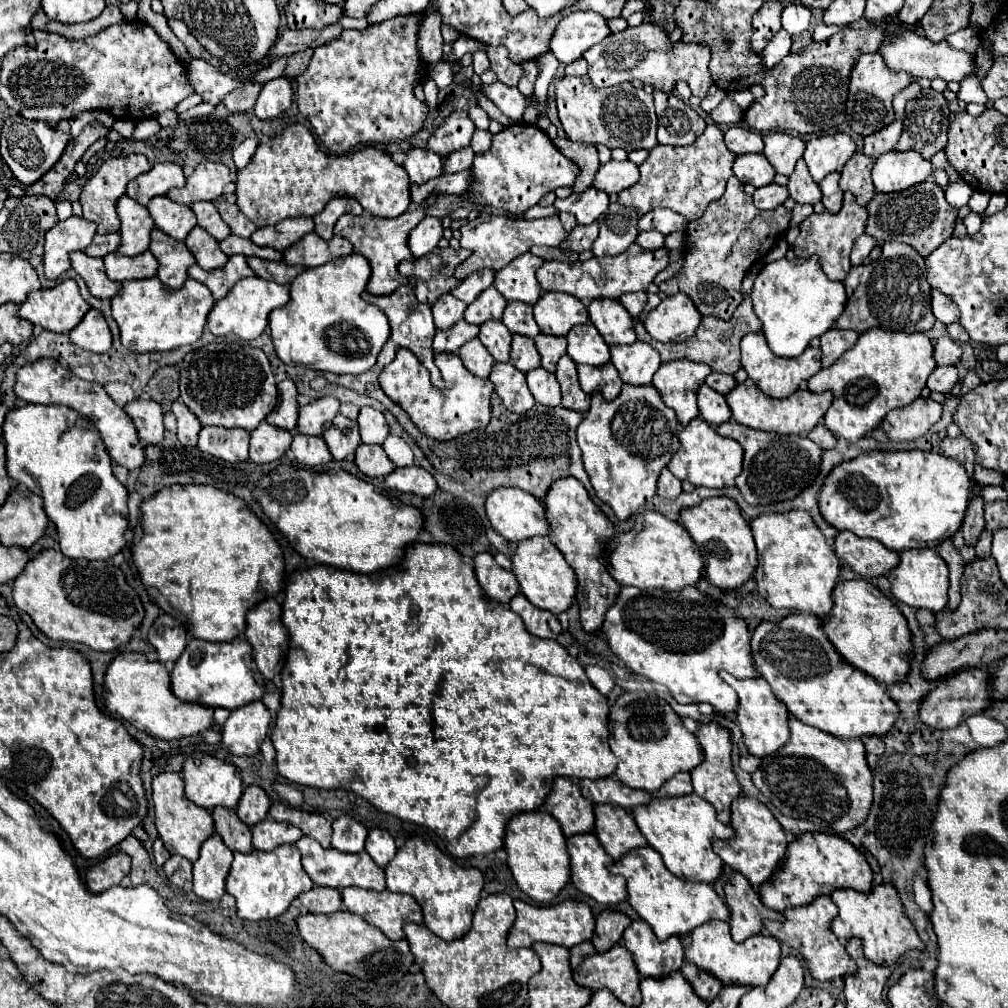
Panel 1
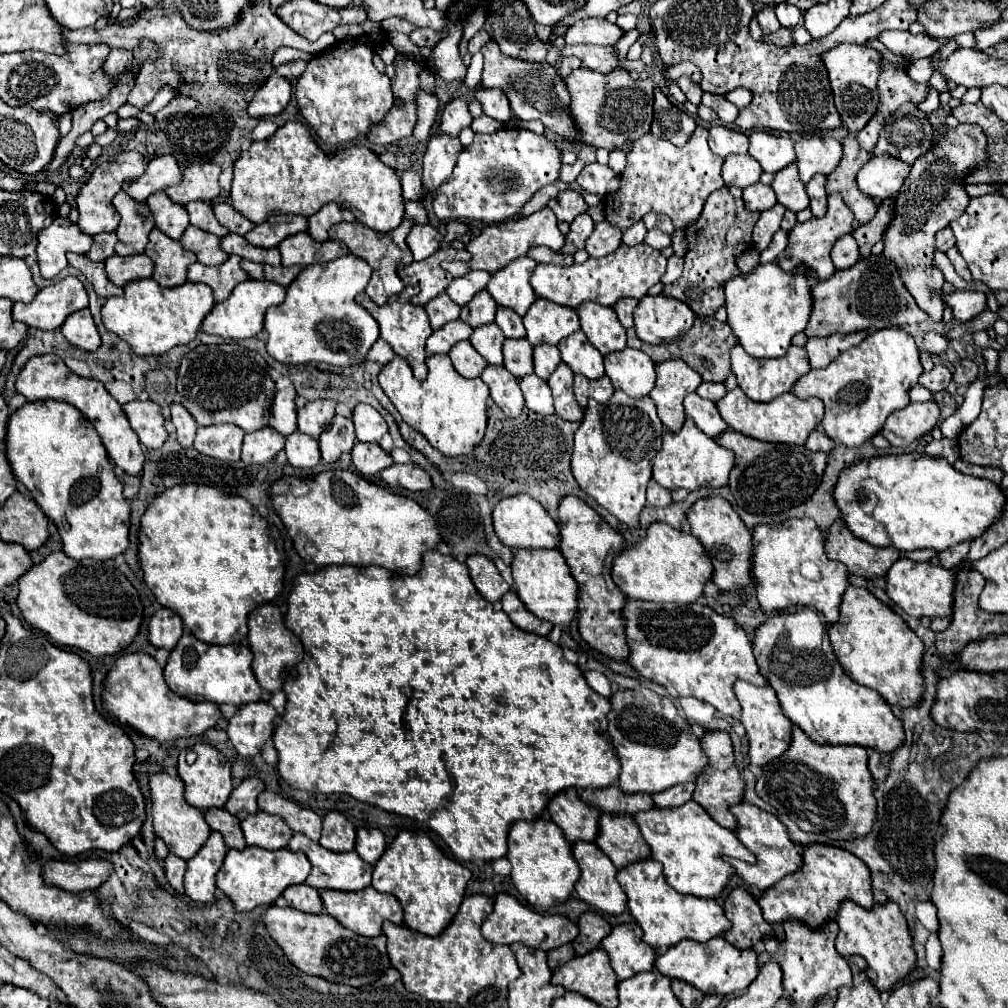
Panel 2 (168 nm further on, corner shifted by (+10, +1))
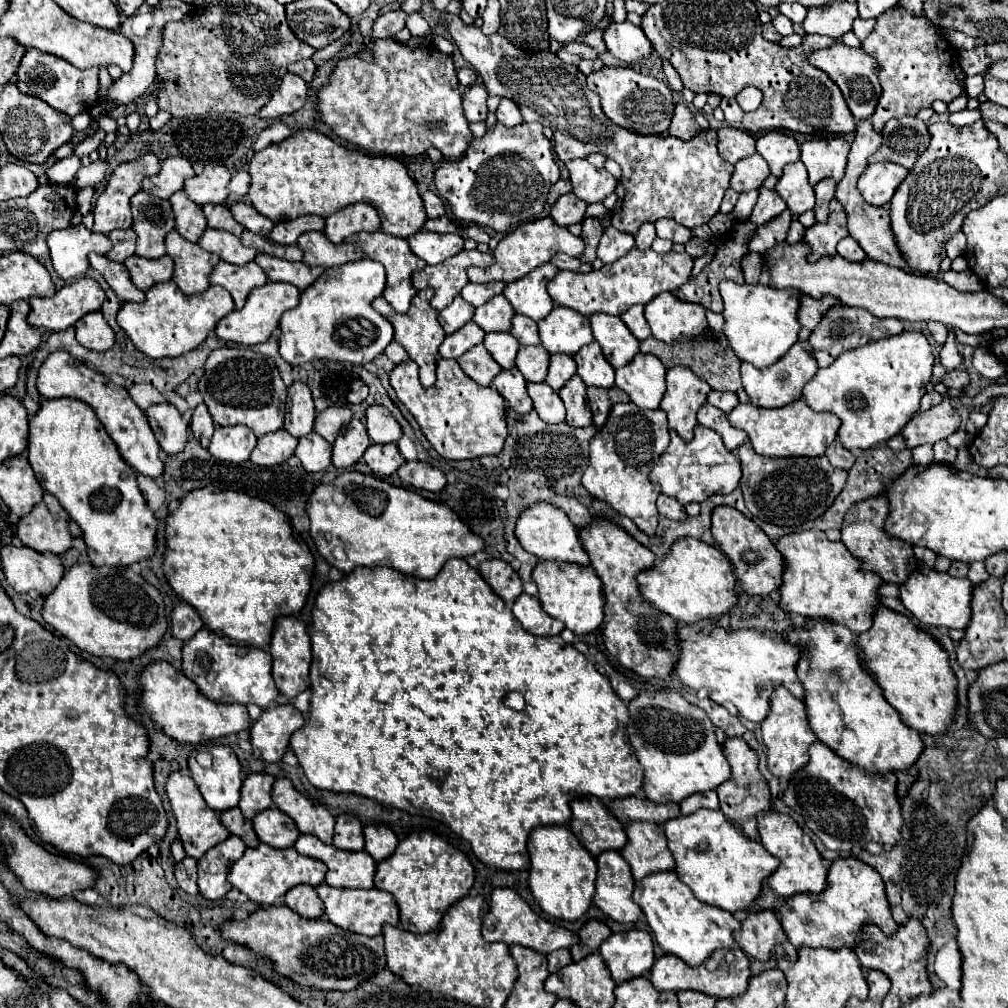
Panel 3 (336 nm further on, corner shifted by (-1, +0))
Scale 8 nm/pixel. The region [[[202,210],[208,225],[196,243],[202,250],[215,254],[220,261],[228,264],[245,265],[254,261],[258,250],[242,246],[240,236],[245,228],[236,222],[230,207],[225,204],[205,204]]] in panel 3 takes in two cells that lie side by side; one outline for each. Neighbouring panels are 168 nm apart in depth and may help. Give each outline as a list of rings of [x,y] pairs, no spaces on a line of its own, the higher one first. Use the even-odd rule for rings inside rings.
[[[205,204],[202,210],[210,228],[225,230],[238,237],[245,231],[244,226],[236,222],[236,218],[232,216],[230,207],[225,204]]]
[[[208,227],[201,233],[196,243],[202,250],[215,254],[222,262],[228,264],[245,265],[254,261],[258,250],[242,246],[240,237],[225,230]]]

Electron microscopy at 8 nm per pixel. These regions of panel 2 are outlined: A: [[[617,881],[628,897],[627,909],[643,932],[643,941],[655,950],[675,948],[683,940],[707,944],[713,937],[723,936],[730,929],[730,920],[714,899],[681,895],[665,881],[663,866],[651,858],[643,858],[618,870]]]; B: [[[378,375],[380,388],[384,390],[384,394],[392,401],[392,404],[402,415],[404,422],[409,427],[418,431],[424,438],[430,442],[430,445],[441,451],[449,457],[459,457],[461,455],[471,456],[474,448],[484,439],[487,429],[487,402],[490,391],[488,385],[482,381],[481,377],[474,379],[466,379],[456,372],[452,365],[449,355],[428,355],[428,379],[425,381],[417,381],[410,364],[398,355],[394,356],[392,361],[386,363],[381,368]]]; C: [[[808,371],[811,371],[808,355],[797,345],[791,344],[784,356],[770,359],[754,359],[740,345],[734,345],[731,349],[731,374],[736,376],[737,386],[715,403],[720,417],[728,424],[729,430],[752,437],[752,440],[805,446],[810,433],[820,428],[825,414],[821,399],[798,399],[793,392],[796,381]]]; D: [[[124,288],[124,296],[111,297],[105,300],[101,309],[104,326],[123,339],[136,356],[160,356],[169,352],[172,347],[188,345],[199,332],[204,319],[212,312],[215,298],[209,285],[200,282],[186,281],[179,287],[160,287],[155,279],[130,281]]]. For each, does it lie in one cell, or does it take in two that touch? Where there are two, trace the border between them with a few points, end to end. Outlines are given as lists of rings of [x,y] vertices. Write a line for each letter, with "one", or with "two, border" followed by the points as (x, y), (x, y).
A: one
B: one
C: two, border (737, 385), (749, 398), (759, 402), (767, 402), (784, 392), (792, 392)
D: one

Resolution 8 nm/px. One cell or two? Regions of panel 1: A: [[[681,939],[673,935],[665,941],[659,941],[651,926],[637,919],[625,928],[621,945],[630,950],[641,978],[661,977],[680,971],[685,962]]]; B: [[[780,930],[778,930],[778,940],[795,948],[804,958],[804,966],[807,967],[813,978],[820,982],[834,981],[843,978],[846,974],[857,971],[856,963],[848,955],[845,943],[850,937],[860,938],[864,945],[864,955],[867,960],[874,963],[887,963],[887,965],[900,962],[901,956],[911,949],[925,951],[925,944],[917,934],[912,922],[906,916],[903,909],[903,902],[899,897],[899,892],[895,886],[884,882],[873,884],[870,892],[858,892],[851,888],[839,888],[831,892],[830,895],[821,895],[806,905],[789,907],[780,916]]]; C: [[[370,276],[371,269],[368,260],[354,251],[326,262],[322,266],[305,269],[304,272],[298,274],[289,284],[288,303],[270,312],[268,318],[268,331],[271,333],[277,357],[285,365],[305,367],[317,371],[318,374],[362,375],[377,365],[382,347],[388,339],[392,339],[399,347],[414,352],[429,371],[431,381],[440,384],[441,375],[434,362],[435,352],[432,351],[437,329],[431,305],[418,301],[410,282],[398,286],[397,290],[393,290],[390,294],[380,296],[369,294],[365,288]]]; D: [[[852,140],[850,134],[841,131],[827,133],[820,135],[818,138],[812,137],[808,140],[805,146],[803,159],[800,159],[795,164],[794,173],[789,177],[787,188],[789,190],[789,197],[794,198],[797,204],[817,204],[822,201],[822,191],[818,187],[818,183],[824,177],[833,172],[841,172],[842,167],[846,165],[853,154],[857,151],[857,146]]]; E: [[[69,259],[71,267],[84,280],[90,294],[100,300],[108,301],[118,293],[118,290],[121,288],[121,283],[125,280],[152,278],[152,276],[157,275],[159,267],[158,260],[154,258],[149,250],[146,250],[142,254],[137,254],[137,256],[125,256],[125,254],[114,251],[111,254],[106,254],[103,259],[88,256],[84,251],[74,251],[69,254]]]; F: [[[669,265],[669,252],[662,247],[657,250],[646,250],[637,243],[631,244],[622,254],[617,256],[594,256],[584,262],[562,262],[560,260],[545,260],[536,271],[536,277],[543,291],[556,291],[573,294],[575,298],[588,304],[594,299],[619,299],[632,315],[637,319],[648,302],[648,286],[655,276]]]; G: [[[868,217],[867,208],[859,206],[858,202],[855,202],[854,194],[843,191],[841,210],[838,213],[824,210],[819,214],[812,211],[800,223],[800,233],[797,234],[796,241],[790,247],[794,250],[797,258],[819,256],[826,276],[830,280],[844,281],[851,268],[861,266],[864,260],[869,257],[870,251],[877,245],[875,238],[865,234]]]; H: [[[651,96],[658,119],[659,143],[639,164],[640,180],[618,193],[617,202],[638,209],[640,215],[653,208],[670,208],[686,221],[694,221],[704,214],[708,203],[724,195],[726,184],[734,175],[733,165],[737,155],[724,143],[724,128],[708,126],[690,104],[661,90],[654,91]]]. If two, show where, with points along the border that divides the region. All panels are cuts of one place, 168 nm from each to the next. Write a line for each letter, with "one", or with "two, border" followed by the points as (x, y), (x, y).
A: one
B: two, border (830, 895), (831, 901), (837, 907), (837, 913), (829, 922), (829, 929), (843, 944)
C: two, border (365, 291), (360, 296), (365, 301), (373, 303), (385, 315), (390, 329), (390, 338)
D: two, border (803, 158), (809, 174), (817, 183)
E: two, border (103, 259), (105, 273), (111, 279), (121, 282)
F: two, border (646, 291), (626, 292), (619, 299)
G: two, border (864, 233), (853, 243), (850, 250), (849, 262), (853, 266)
H: two, border (707, 125), (692, 143), (681, 146), (658, 143)

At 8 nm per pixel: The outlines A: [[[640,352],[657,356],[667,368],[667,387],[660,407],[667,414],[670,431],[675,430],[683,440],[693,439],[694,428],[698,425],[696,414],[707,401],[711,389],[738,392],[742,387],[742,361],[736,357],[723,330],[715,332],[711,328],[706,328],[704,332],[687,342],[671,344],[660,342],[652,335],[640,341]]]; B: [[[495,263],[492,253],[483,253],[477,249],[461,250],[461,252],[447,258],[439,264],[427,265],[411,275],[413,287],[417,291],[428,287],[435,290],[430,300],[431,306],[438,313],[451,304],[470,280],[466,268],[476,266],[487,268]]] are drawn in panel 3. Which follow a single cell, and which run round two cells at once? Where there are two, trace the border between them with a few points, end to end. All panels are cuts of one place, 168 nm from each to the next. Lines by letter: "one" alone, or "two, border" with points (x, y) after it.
A: two, border (667, 369), (675, 365), (683, 365), (696, 373), (711, 388)
B: one

